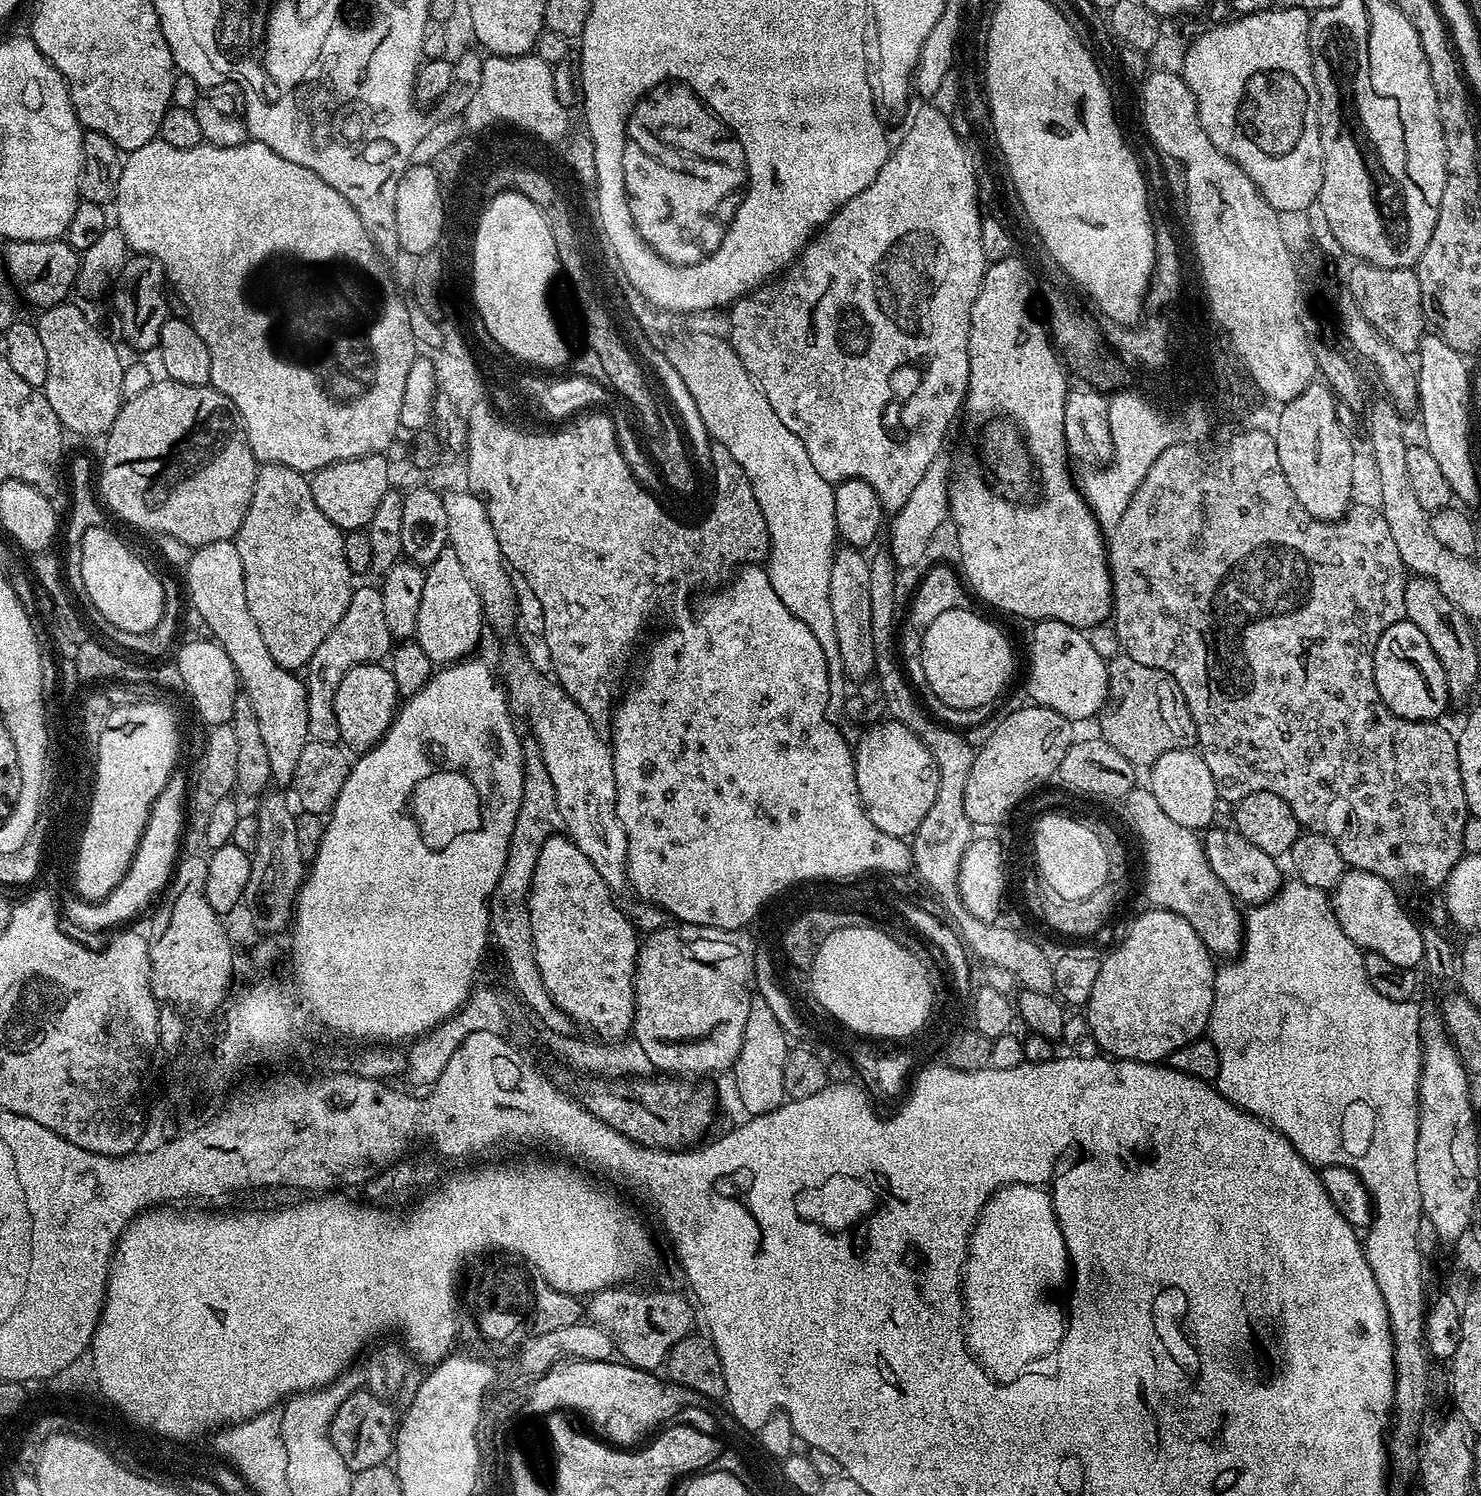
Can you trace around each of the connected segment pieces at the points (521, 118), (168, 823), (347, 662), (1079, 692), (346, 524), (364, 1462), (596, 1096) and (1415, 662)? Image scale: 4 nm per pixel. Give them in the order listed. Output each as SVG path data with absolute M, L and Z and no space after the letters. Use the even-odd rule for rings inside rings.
M534 54L526 56L501 56L485 64L484 81L479 93L471 98L467 120L471 125L489 125L506 120L523 124L537 131L537 141L560 140L568 132L568 112L556 93L556 76L553 65L542 62Z
M177 770L172 773L172 777L166 782L166 786L162 786L162 794L158 794L158 798L154 802L154 806L150 810L150 818L144 827L144 833L140 839L138 850L132 859L132 865L128 867L127 874L122 878L122 882L118 887L110 893L105 900L100 900L96 906L85 905L83 909L75 909L74 914L80 925L82 933L89 934L89 932L104 932L107 928L111 930L119 929L127 920L132 920L152 899L159 897L161 893L167 889L171 879L172 873L178 863L178 855L176 851L181 851L182 837L186 827L186 801L188 798L188 785L190 783L189 777L182 774L183 771Z
M353 587L346 614L338 618L334 630L330 630L330 634L326 634L326 639L319 644L318 650L314 650L314 658L310 658L302 676L306 690L306 730L309 740L337 745L341 743L338 717L334 715L334 694L338 694L342 678L346 678L346 674L350 674L354 666L383 661L393 647L394 638L390 634L390 626L386 626L379 587Z
M1038 620L1032 628L1032 665L1028 668L1027 695L1039 707L1049 708L1079 722L1097 715L1108 696L1108 665L1098 658L1087 635L1066 622ZM1036 699L1036 700L1034 700Z
M377 454L334 462L311 473L310 483L318 510L345 533L367 529L370 518L374 518L374 510L378 510L378 502L390 491L386 468L385 457Z
M357 1390L350 1394L338 1406L338 1414L334 1414L330 1434L334 1442L334 1450L342 1454L342 1462L353 1474L362 1470L370 1470L370 1466L388 1464L394 1452L394 1437L398 1427L398 1412L387 1400L379 1400L367 1390Z
M588 1078L584 1084L584 1092L588 1097L583 1097L582 1103L594 1118L614 1126L626 1138L639 1144L641 1148L662 1148L665 1150L687 1150L699 1145L709 1135L708 1127L716 1116L716 1096L707 1088L704 1082L693 1082L688 1078L660 1078L664 1080L648 1080L649 1078L628 1078L623 1081L620 1096L600 1096L604 1088L599 1079Z
M1407 618L1390 626L1390 630L1378 638L1378 646L1374 650L1374 682L1388 709L1407 720L1439 721L1444 707L1450 704L1442 662L1438 662L1434 650L1430 650L1426 634L1422 634L1422 630Z

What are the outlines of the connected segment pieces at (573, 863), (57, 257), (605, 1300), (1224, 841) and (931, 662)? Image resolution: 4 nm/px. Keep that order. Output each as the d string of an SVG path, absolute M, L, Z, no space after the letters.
M557 834L546 838L542 850L538 854L538 862L534 866L532 880L528 883L528 921L532 931L532 941L534 942L534 958L538 974L542 976L542 982L550 998L556 1003L556 1007L561 1008L569 1018L572 1019L573 1025L589 1028L593 1032L595 1039L600 1042L620 1042L631 1033L632 1019L636 1013L636 953L638 951L638 932L631 920L628 919L625 909L619 908L614 901L614 893L611 888L602 882L602 874L590 866L590 858L574 846L574 842L569 840L567 835Z
M67 239L58 240L18 240L8 242L3 245L4 260L3 267L8 270L8 279L12 281L15 291L21 292L30 303L36 307L36 310L52 308L55 304L63 304L69 299L68 295L73 295L76 287L76 275L80 273L81 253L75 252L68 245Z
M613 1286L595 1293L587 1301L586 1316L611 1336L623 1363L631 1364L633 1368L656 1370L659 1364L661 1367L667 1361L674 1345L682 1342L682 1338L693 1335L695 1328L692 1327L698 1324L698 1312L693 1301L680 1292L632 1287L636 1286Z
M1212 826L1203 833L1202 839L1206 850L1206 862L1210 862L1210 870L1218 874L1218 882L1226 886L1226 890L1236 901L1244 906L1265 904L1273 900L1282 887L1280 868L1277 857L1266 854L1266 850L1258 850L1254 842L1242 838L1235 827L1216 828Z
M971 607L946 610L946 614L938 614L930 626L923 629L920 642L918 641L918 653L922 658L922 670L926 670L926 682L930 682L930 690L946 706L955 708L977 708L989 706L992 700L1001 699L1004 687L1012 676L1012 644L1004 637L1004 632L996 624L991 624L984 616L971 612Z

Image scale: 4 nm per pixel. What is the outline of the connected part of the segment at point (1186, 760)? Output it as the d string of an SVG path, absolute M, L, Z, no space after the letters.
M1192 748L1170 750L1170 754L1162 754L1162 758L1152 764L1147 776L1146 787L1152 791L1154 798L1158 798L1162 810L1174 822L1193 830L1204 830L1215 821L1212 819L1216 816L1218 797L1214 777L1199 751Z

